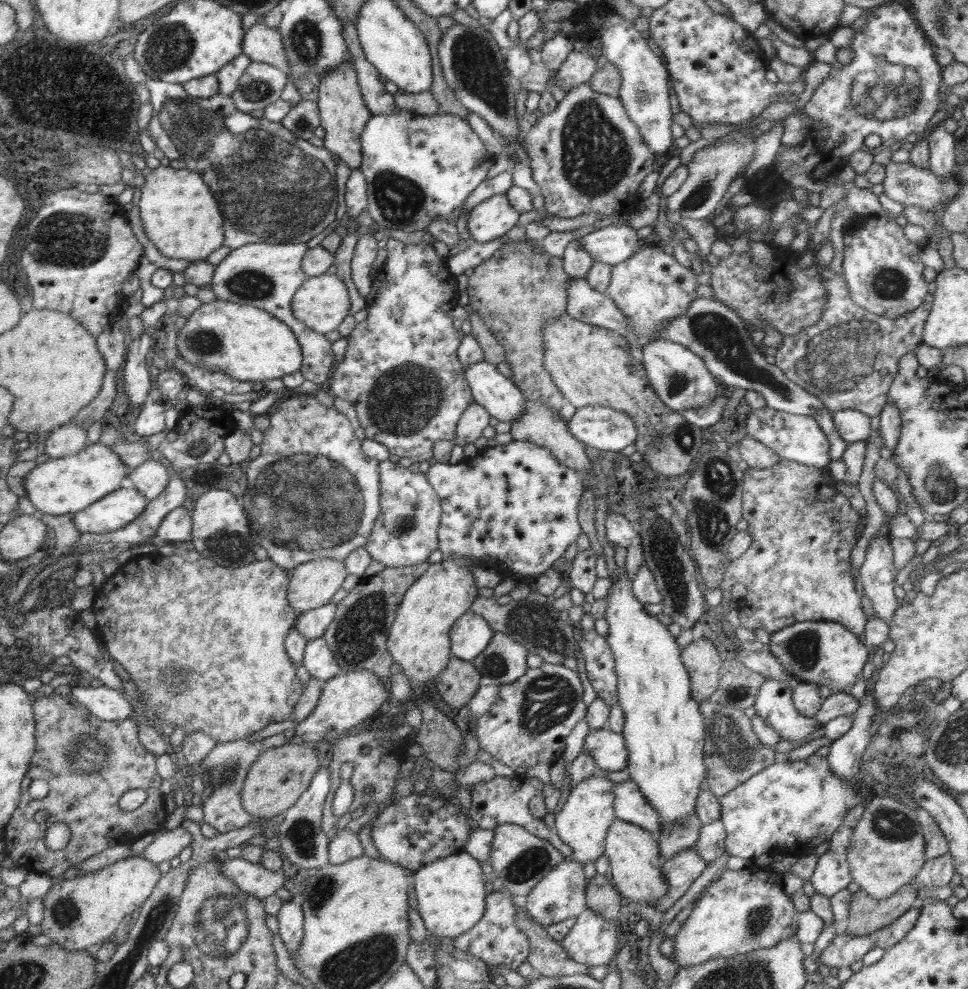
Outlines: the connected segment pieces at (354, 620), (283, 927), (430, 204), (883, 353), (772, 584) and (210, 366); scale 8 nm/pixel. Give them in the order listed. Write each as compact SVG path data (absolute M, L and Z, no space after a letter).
M426 561L406 567L386 567L372 577L362 577L354 589L347 591L346 597L337 604L334 621L323 635L328 648L336 655L336 663L340 665L342 672L369 670L374 672L386 689L391 689L390 674L394 663L386 649L388 634L405 592L429 566Z
M284 901L275 916L278 920L278 934L280 934L293 960L304 934L303 910L292 901Z
M399 109L387 115L371 115L362 130L360 144L362 161L359 168L368 184L365 210L384 231L391 228L411 233L427 230L434 219L448 219L455 223L462 213L466 197L487 181L488 171L495 164L468 120L444 111L435 115L419 115Z
M829 266L824 267L822 269L822 277L824 277L824 289L826 289L827 293L827 301L825 302L825 307L823 308L822 314L816 323L810 325L809 327L804 327L798 334L796 335L783 335L782 344L777 348L777 352L775 355L776 362L775 365L778 366L780 370L792 381L796 384L799 384L804 390L807 390L811 395L817 396L823 403L826 408L828 408L832 412L836 412L837 410L859 410L860 412L866 414L868 417L878 417L882 413L882 409L885 407L886 402L888 400L887 392L890 390L890 385L894 380L894 377L897 375L898 370L898 361L906 354L914 352L915 348L920 345L921 336L923 335L924 325L929 315L931 309L930 299L925 300L920 306L917 306L914 310L907 312L903 316L899 316L898 318L889 318L886 316L878 316L873 312L868 312L865 308L858 306L850 296L850 291L848 291L848 285L843 280L842 275L836 274L832 268Z
M780 459L770 468L758 470L754 467L748 467L743 471L743 518L748 522L747 531L752 535L752 544L746 549L746 552L744 552L742 556L739 556L728 564L728 567L723 572L723 579L719 585L719 587L724 590L724 600L730 598L728 590L730 590L732 584L742 590L739 595L744 597L744 604L746 604L747 607L742 611L742 600L738 602L738 605L735 605L740 606L740 609L738 609L740 626L753 632L756 632L758 629L764 629L770 636L772 636L774 632L778 632L778 630L782 630L782 628L797 624L798 622L833 621L854 633L854 635L859 637L860 640L864 637L864 628L866 627L868 619L862 610L860 602L861 597L856 593L856 588L854 587L855 581L850 573L850 552L858 540L855 530L859 524L860 512L852 509L848 498L841 492L836 491L834 488L835 482L836 480L830 475L829 469L827 468L819 470L817 467L800 464L799 462L788 459Z
M215 299L202 303L188 319L182 319L176 329L176 339L172 344L184 360L206 370L224 372L236 380L254 382L282 379L286 374L297 372L302 366L302 349L290 327L261 308Z

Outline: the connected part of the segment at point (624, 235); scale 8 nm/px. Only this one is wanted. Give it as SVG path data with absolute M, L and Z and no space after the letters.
M629 224L611 225L596 229L579 238L581 247L589 252L593 262L602 262L612 266L628 260L636 250L642 248L635 228Z

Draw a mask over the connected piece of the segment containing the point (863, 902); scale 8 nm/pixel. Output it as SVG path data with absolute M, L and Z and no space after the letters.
M908 883L889 898L874 899L860 889L852 895L845 932L850 936L866 936L892 924L915 905L917 892L918 890Z

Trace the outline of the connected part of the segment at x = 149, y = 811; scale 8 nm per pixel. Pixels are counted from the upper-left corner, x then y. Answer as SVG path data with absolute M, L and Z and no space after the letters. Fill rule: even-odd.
M52 694L36 698L33 701L35 722L35 752L32 756L28 772L26 772L21 788L21 801L7 826L2 831L5 842L4 854L11 858L17 866L36 872L46 872L51 876L61 875L78 866L83 860L116 845L132 845L147 833L155 833L164 826L168 813L165 809L165 796L160 792L162 778L156 771L154 753L148 751L137 738L137 725L131 719L115 721L102 720L94 716L83 704L68 695ZM36 778L46 780L49 792L42 799L32 799L28 792L30 783ZM142 788L148 797L145 802L132 811L123 811L118 800L127 790ZM46 810L47 821L38 823L34 814ZM53 822L64 822L72 831L71 845L61 850L51 850L44 845L45 830Z

